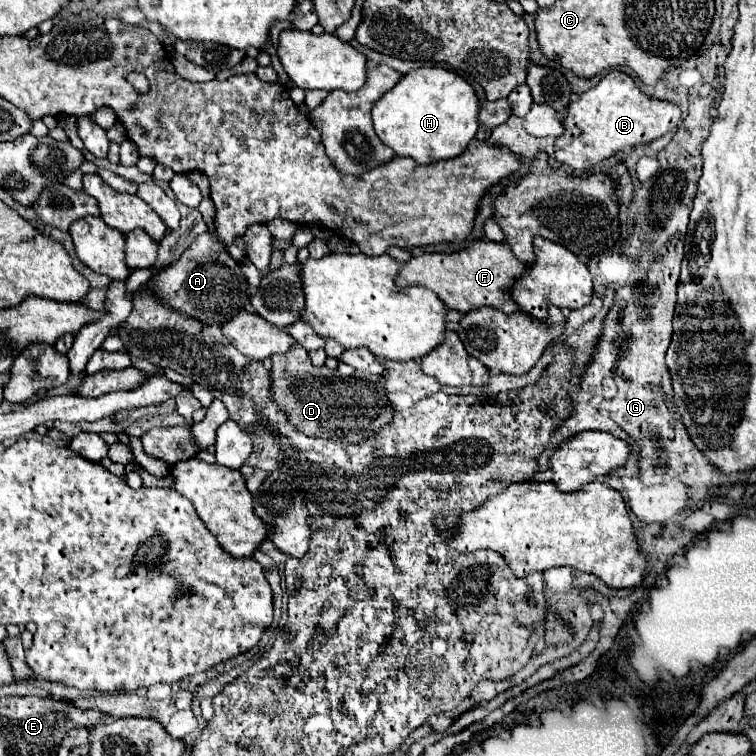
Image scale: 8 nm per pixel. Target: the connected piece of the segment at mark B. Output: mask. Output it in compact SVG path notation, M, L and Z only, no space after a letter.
M608 72L596 86L582 92L566 108L564 132L556 138L556 160L574 170L594 168L620 150L648 144L678 126L680 108L672 102L646 96L634 80L620 72Z

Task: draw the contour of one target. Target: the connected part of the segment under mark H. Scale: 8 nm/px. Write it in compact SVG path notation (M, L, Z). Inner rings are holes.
M418 68L414 72L408 72L400 78L400 82L386 92L386 96L380 98L380 102L374 104L372 108L372 122L378 138L392 148L398 156L408 156L416 158L418 164L430 164L438 160L448 160L460 156L470 140L476 136L478 130L478 98L474 94L474 88L454 74L452 70L446 68Z

